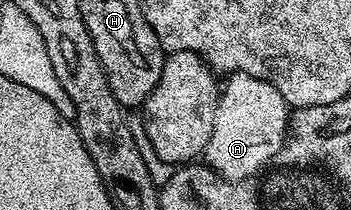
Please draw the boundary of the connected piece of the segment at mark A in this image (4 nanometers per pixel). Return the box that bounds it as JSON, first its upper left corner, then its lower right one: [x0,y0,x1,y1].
[202,74,290,180]

